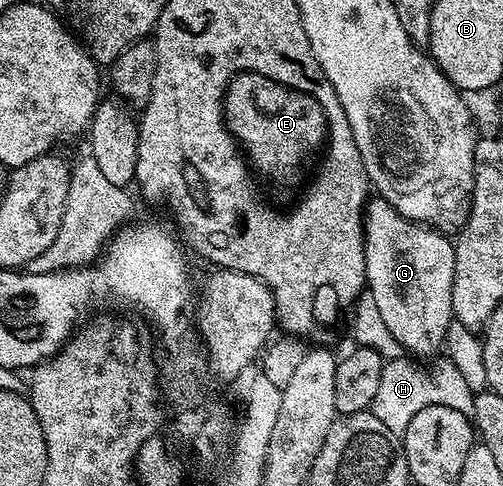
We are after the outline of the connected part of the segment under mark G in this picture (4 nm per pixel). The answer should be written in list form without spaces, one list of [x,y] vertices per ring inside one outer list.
[[[380,195],[370,196],[363,218],[365,226],[365,283],[375,297],[375,307],[383,322],[406,354],[429,357],[442,348],[445,332],[453,316],[453,280],[455,279],[454,242],[446,234],[415,221],[408,221]]]

